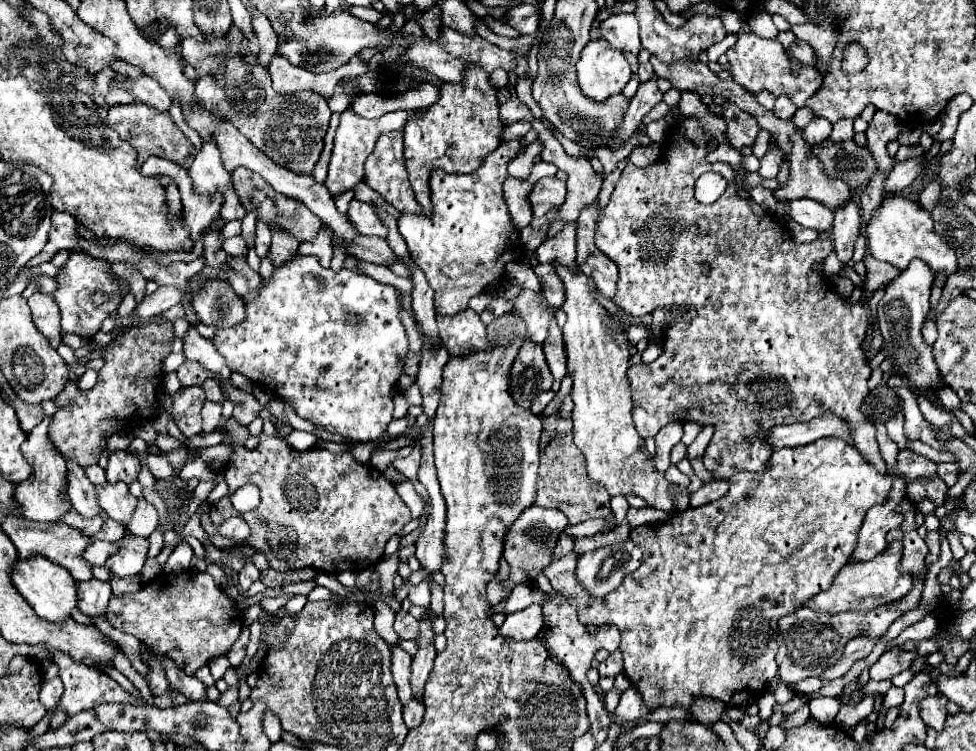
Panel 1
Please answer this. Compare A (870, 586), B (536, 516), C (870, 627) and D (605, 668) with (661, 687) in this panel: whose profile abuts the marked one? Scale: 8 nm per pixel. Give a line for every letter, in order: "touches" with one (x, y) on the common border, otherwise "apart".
A: touches (828, 586)
B: touches (552, 552)
C: touches (777, 641)
D: touches (622, 658)

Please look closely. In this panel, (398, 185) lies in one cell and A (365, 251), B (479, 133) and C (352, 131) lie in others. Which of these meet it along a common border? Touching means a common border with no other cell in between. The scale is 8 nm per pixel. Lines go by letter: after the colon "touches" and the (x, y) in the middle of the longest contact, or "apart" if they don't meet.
A: apart
B: touches (408, 174)
C: touches (373, 148)

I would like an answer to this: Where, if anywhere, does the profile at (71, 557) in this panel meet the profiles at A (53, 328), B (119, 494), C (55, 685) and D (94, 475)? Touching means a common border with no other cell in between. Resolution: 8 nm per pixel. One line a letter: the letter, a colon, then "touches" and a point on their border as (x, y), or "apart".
A: apart
B: apart
C: apart
D: apart

